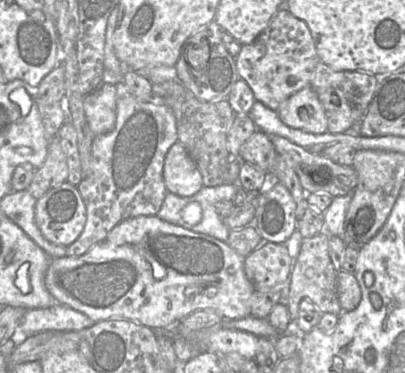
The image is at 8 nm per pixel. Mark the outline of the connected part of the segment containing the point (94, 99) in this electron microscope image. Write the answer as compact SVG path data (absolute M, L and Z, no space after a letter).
M103 82L99 88L86 96L84 111L95 137L111 132L117 118L116 84Z

